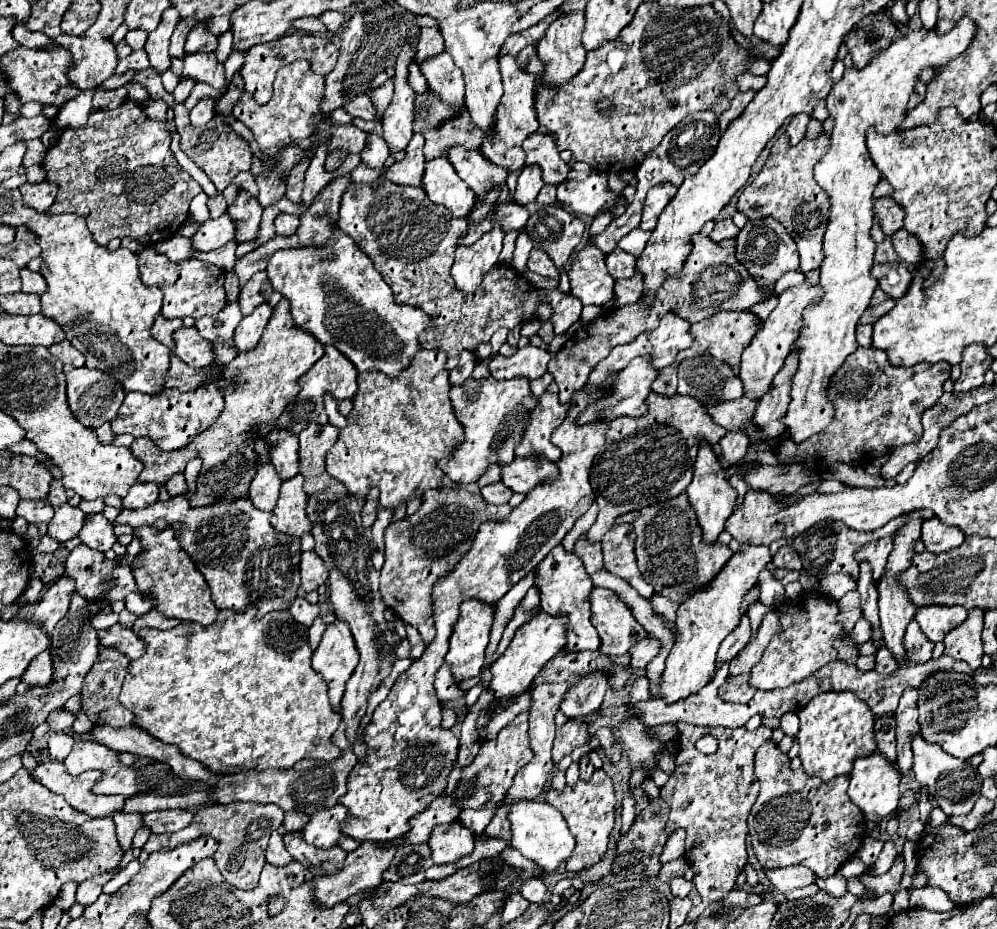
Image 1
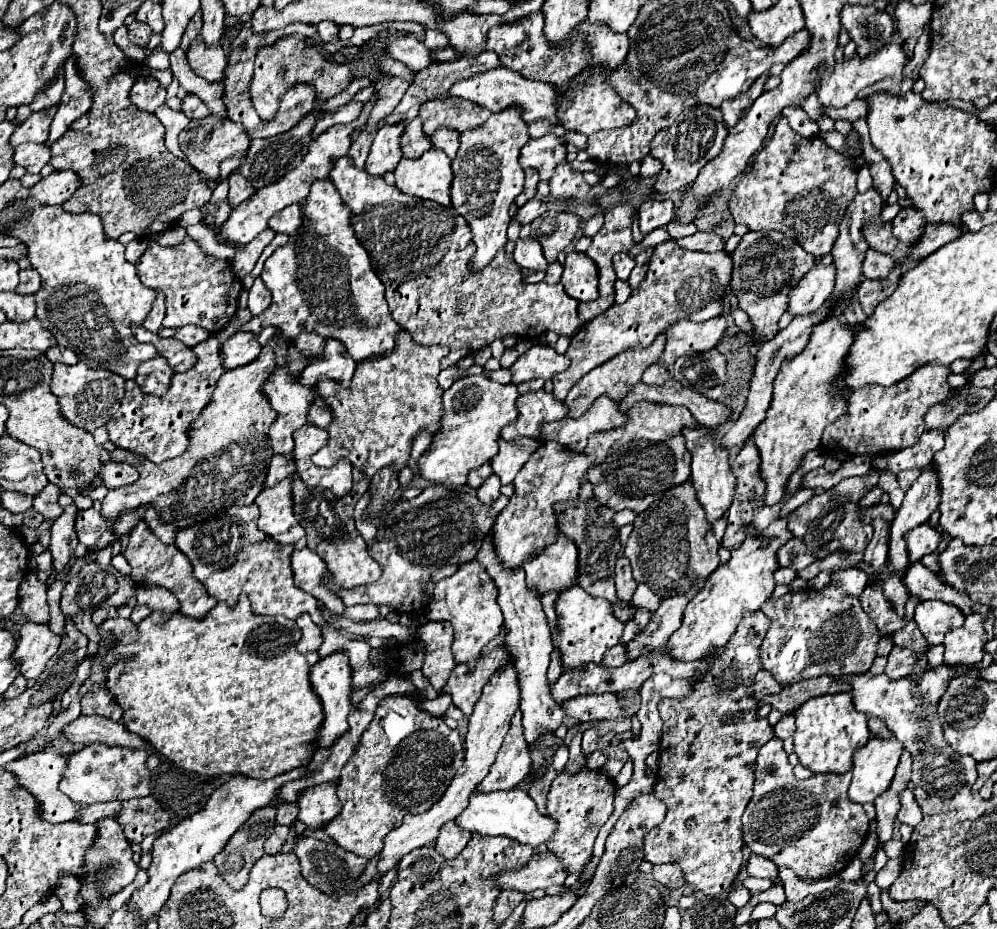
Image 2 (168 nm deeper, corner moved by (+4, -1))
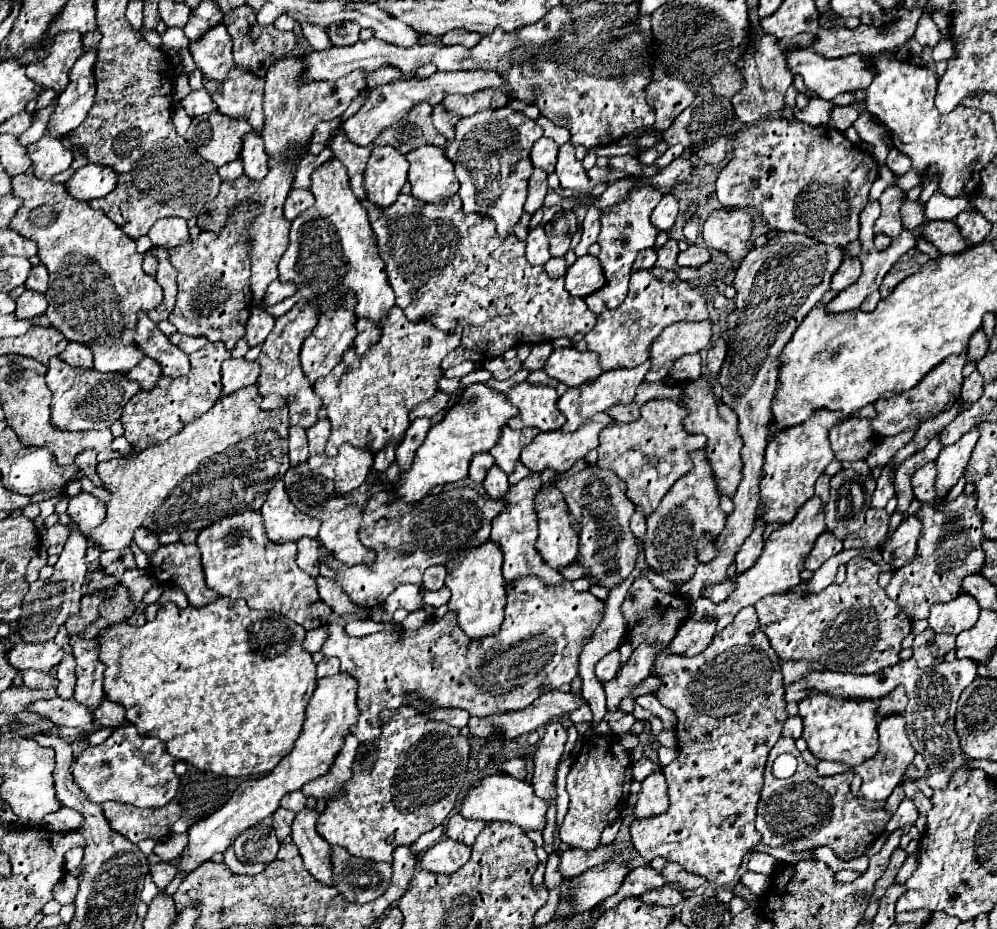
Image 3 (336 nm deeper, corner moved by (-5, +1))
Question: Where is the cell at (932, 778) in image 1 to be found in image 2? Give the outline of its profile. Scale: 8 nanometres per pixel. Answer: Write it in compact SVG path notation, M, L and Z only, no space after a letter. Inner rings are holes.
M937 666L927 670L921 680L915 684L911 680L891 680L883 674L857 674L857 676L841 676L853 686L853 704L859 712L867 716L881 718L893 736L911 752L913 756L913 778L911 782L929 794L947 794L955 792L963 786L973 786L977 782L977 762L969 756L953 754L949 744L943 740L941 722L937 720L937 702L943 696L949 680L955 674L945 666ZM915 720L915 722L913 722Z

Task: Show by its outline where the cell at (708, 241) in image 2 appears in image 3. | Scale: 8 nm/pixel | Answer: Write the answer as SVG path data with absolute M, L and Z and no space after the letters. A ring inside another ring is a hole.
M692 244L688 246L688 250L680 252L678 258L676 258L676 264L678 266L688 266L688 268L696 268L700 264L706 264L710 260L710 252L708 248L702 248L698 244Z

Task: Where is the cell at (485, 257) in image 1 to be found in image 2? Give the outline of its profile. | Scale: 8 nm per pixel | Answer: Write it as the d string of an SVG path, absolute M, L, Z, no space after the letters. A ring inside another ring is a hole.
M505 108L505 112L491 114L489 120L477 130L461 134L461 146L459 146L457 158L453 160L455 180L451 186L451 198L453 198L455 212L465 214L465 220L473 234L473 242L477 246L475 254L469 258L471 272L481 272L493 260L493 256L507 244L505 232L511 222L509 206L517 198L517 194L523 190L523 168L519 164L519 150L523 148L527 140L529 140L529 132L527 132L527 124L521 120L521 108Z

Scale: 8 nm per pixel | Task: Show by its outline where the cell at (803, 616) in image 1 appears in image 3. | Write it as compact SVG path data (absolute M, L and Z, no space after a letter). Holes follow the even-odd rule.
M856 556L848 562L848 578L842 584L832 584L818 594L770 594L756 602L758 624L762 632L768 636L772 648L780 656L780 660L816 660L832 672L848 672L848 674L874 674L880 668L894 666L900 662L902 640L910 634L910 620L906 612L886 594L882 586L878 586L878 578L882 568L874 564L866 556Z

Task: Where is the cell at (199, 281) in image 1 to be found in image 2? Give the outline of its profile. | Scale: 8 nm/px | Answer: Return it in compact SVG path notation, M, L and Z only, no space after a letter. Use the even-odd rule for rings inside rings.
M189 236L185 242L169 248L163 248L151 240L143 256L137 260L137 276L145 286L157 288L165 294L167 316L163 326L181 328L185 324L195 324L211 334L221 330L235 316L237 296L243 288L227 260L201 252L201 248Z

